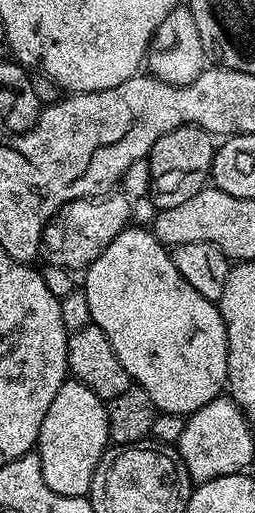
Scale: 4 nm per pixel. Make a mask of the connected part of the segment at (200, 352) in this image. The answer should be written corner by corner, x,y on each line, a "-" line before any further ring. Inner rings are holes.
127,226
90,267
85,269
84,291
93,324
100,326
120,358
120,366
128,370
131,381
152,398
159,413
171,412
187,417
208,402
223,395
227,387
228,342
222,311
215,301
192,290
184,282
184,274
176,270
173,255
166,245
154,237
149,227

